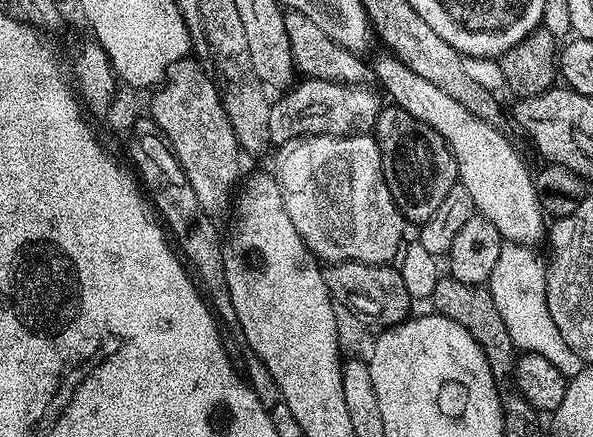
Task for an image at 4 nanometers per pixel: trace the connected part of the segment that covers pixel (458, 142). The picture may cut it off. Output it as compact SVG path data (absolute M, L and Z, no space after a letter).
M392 53L384 54L371 67L376 82L381 82L380 90L393 98L390 99L392 106L401 107L411 113L411 117L431 125L431 129L449 144L457 162L458 180L467 193L471 193L476 214L491 221L491 225L499 229L502 240L526 245L537 245L540 239L542 242L547 235L547 219L533 188L533 175L525 168L520 153L509 144L508 137L496 131L498 128L494 124L477 119L475 113L467 113L455 97L431 85L431 81L419 77L419 73L411 73L411 69Z

